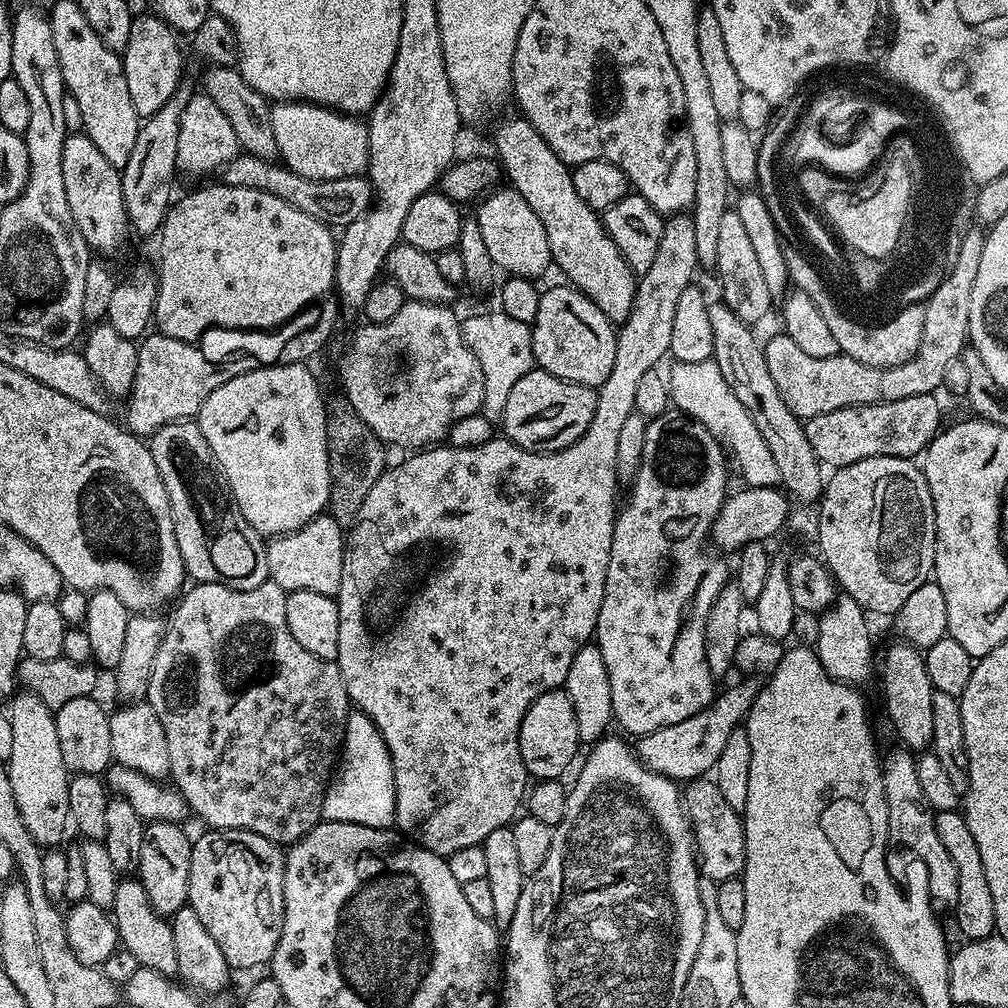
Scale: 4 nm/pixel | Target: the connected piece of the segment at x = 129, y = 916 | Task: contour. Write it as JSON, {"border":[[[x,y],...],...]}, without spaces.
{"border":[[[124,878],[116,888],[110,903],[110,915],[116,923],[122,948],[137,959],[139,967],[158,970],[158,974],[175,977],[178,973],[178,954],[174,951],[172,925],[163,916],[159,916],[146,898],[146,890],[139,879]]]}

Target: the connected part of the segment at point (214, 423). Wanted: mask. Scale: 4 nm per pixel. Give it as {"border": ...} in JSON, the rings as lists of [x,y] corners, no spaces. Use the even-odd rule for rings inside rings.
{"border":[[[307,363],[261,366],[214,390],[202,403],[198,423],[236,505],[265,538],[306,526],[329,507],[327,456],[329,409]]]}

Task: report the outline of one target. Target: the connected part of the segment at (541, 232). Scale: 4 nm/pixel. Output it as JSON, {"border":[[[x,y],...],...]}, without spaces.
{"border":[[[497,187],[489,191],[476,206],[474,219],[478,222],[478,230],[482,230],[486,250],[490,250],[490,258],[501,273],[504,271],[504,274],[513,276],[537,278],[536,276],[542,275],[547,268],[553,267],[546,230],[542,222],[538,222],[538,214],[530,210],[526,198],[522,198],[522,194],[518,194],[515,188]]]}

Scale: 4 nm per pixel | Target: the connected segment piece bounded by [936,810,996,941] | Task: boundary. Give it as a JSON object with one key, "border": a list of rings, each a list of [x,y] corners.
{"border":[[[963,811],[936,813],[936,829],[942,846],[954,858],[954,866],[958,869],[958,902],[954,906],[956,924],[964,935],[965,941],[985,940],[996,931],[994,918],[994,898],[990,898],[990,886],[986,883],[986,870],[982,867],[982,854],[978,854],[978,842],[974,842],[974,834],[970,834],[970,826],[966,826]]]}

